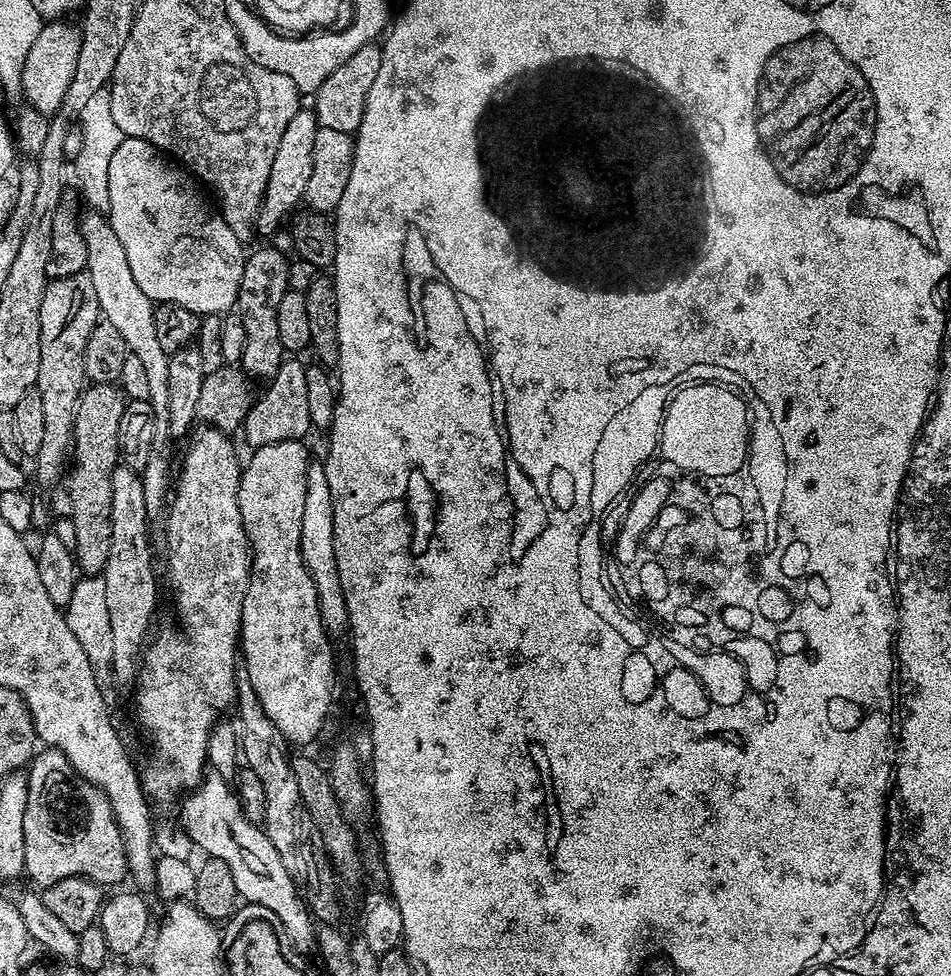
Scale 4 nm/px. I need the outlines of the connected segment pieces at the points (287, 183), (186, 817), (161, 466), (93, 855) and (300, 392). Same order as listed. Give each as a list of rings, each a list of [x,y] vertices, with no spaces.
[[[301,110],[294,114],[294,118],[290,118],[286,131],[282,133],[282,142],[278,142],[274,166],[270,166],[270,182],[266,182],[266,194],[256,219],[256,232],[259,235],[270,235],[284,219],[285,223],[297,211],[298,205],[303,201],[306,182],[310,182],[312,143],[317,127],[315,111]]]
[[[209,771],[199,788],[183,797],[184,813],[179,823],[203,855],[225,862],[233,875],[237,895],[245,902],[266,906],[275,918],[285,941],[298,952],[306,954],[315,949],[316,924],[295,881],[282,863],[275,846],[266,832],[250,822],[240,806],[229,781]]]
[[[88,210],[80,216],[82,238],[86,238],[87,272],[90,282],[94,282],[94,294],[98,294],[98,306],[103,319],[110,322],[126,338],[129,353],[142,362],[142,370],[146,370],[146,383],[150,389],[148,404],[154,414],[154,438],[150,446],[150,458],[146,458],[146,466],[140,472],[142,478],[142,494],[146,498],[146,514],[149,521],[163,517],[166,512],[166,501],[174,484],[174,464],[172,468],[172,444],[174,437],[168,433],[168,402],[170,400],[170,366],[166,350],[162,350],[158,342],[158,334],[154,331],[154,301],[142,289],[130,271],[130,261],[126,259],[126,250],[122,250],[122,242],[118,242],[118,234],[110,226],[107,215],[100,210]]]
[[[45,747],[27,765],[26,818],[22,818],[26,840],[24,871],[43,890],[62,878],[81,876],[101,886],[116,884],[128,876],[128,859],[114,810],[98,786],[82,778],[70,766],[66,754]]]
[[[285,358],[278,370],[267,381],[264,393],[257,395],[252,402],[252,409],[246,414],[242,425],[244,440],[249,449],[270,446],[274,442],[304,440],[312,428],[309,415],[309,400],[306,391],[305,361],[300,358]]]

